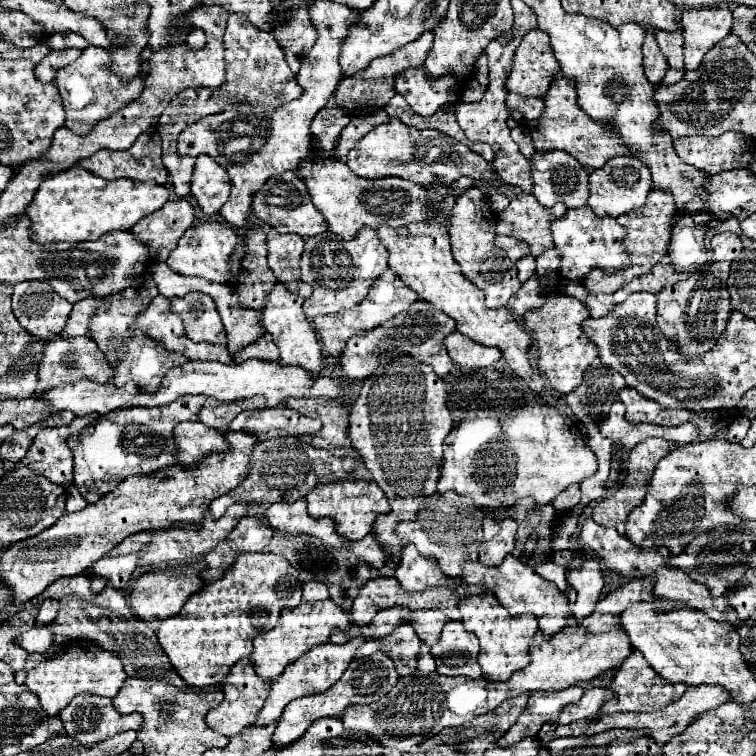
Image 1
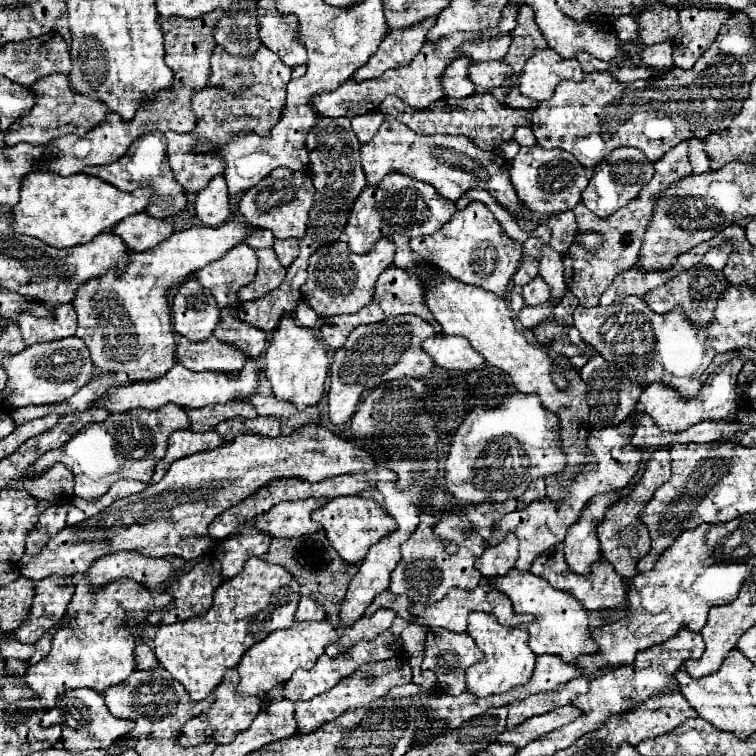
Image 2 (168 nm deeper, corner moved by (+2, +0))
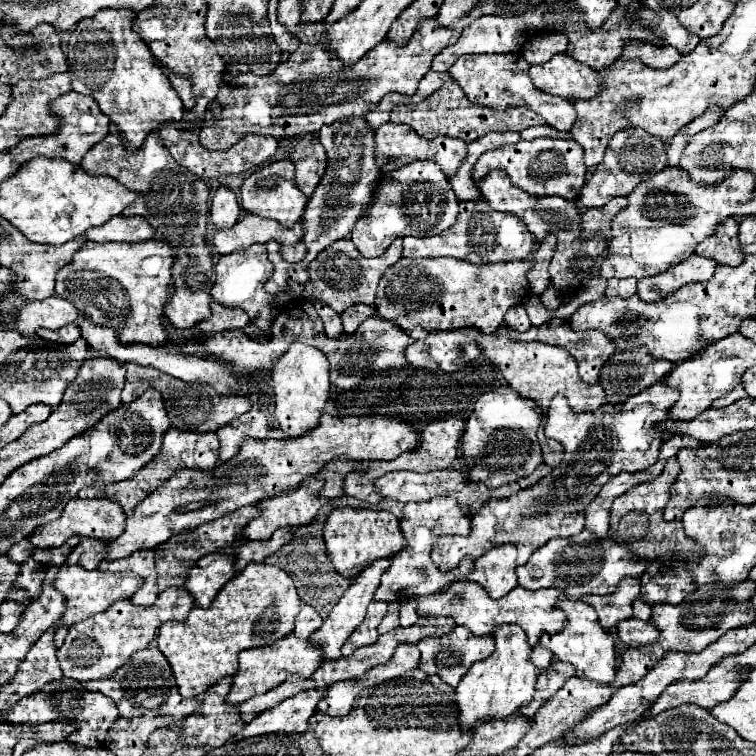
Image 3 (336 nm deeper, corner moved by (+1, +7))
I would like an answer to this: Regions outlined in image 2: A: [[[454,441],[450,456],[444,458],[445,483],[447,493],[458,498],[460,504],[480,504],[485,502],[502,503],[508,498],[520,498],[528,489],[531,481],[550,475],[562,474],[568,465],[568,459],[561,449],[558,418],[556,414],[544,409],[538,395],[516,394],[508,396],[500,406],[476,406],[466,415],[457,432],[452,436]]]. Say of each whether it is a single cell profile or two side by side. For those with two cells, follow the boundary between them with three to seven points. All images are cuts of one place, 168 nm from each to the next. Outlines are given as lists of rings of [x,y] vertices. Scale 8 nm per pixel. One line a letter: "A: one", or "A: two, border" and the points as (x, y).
A: one

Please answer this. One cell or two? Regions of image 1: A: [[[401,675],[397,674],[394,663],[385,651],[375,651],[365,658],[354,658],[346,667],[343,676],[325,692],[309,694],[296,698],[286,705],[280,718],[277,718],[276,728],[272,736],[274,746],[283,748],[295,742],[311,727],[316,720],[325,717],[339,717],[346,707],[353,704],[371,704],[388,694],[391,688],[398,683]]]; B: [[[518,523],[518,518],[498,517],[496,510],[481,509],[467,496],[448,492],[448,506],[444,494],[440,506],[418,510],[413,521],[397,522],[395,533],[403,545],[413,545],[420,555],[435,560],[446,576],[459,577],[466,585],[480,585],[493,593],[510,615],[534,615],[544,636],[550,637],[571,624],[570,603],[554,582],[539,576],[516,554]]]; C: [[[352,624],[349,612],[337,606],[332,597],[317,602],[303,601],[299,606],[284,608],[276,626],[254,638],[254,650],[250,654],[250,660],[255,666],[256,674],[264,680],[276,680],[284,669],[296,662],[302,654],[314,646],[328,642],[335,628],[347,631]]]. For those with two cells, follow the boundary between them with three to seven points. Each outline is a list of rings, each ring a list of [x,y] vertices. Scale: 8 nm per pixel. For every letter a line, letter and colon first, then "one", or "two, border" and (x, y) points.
A: one
B: two, border (481, 509), (482, 530), (478, 560), (483, 565), (496, 566), (510, 552), (515, 553)
C: one

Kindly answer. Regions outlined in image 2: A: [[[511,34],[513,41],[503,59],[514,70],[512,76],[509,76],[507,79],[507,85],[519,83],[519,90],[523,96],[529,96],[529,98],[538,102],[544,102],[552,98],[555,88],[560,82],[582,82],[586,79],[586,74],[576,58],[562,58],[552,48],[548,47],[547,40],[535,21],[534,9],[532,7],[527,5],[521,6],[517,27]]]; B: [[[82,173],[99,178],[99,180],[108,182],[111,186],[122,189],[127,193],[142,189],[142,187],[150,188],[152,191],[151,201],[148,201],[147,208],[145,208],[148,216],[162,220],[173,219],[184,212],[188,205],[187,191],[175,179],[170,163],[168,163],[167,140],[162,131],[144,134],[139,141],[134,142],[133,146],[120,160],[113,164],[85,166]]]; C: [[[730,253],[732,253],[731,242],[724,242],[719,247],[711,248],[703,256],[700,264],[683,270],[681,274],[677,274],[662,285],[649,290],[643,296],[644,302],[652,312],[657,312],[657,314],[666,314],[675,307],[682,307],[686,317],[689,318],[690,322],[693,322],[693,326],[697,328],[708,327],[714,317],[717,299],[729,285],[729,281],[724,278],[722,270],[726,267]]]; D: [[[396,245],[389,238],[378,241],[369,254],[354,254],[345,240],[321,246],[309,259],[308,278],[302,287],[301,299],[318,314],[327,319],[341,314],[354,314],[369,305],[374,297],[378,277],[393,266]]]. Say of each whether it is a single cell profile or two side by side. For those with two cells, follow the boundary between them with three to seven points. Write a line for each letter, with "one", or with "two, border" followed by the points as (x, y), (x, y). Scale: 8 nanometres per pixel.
A: two, border (549, 47), (537, 49), (529, 57), (518, 73), (517, 82)
B: one
C: one
D: one

